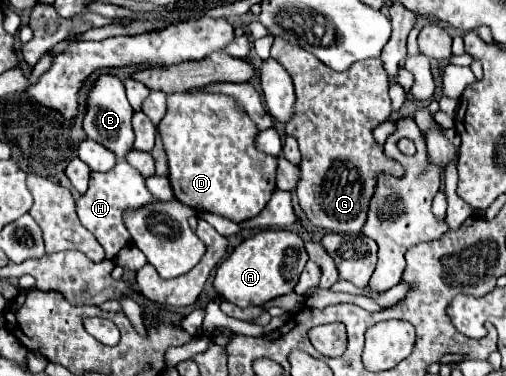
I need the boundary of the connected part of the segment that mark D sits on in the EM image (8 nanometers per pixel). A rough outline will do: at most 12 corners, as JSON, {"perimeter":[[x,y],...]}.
{"perimeter":[[169,94],[175,198],[233,222],[275,190],[275,156],[223,94]]}

